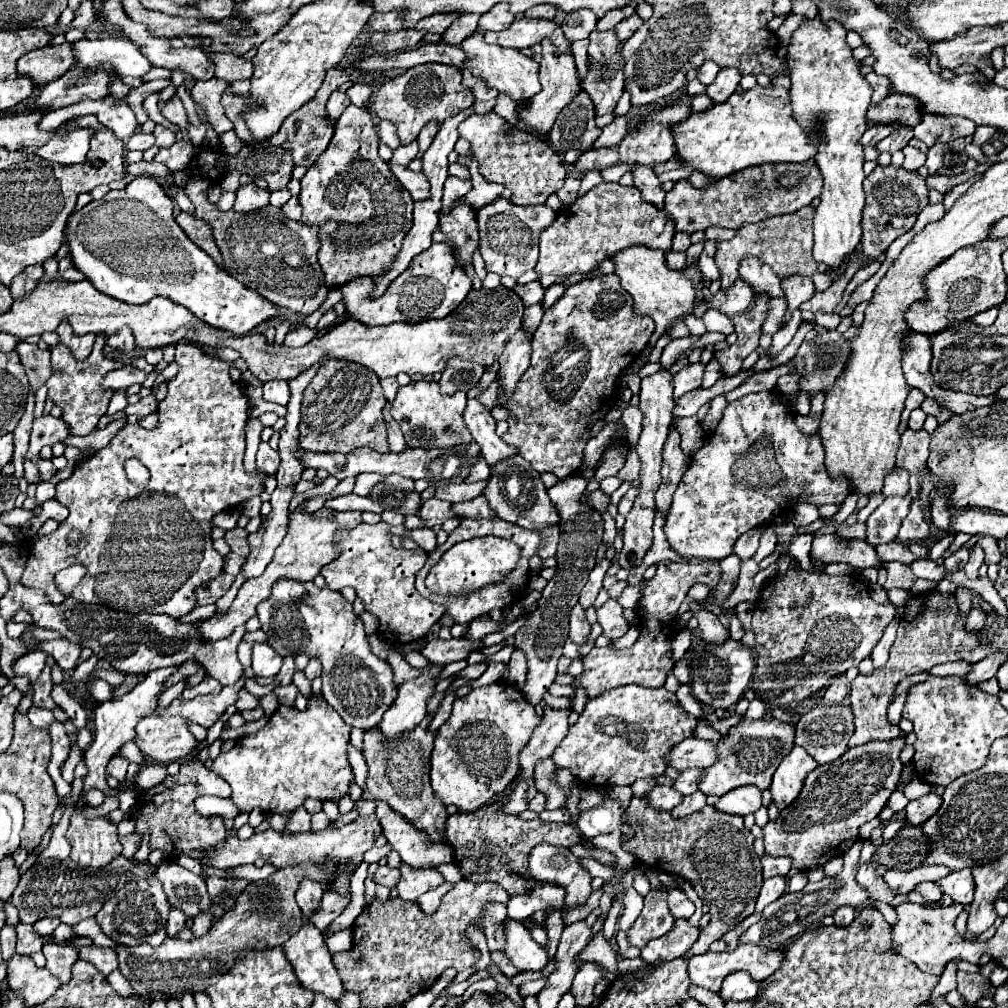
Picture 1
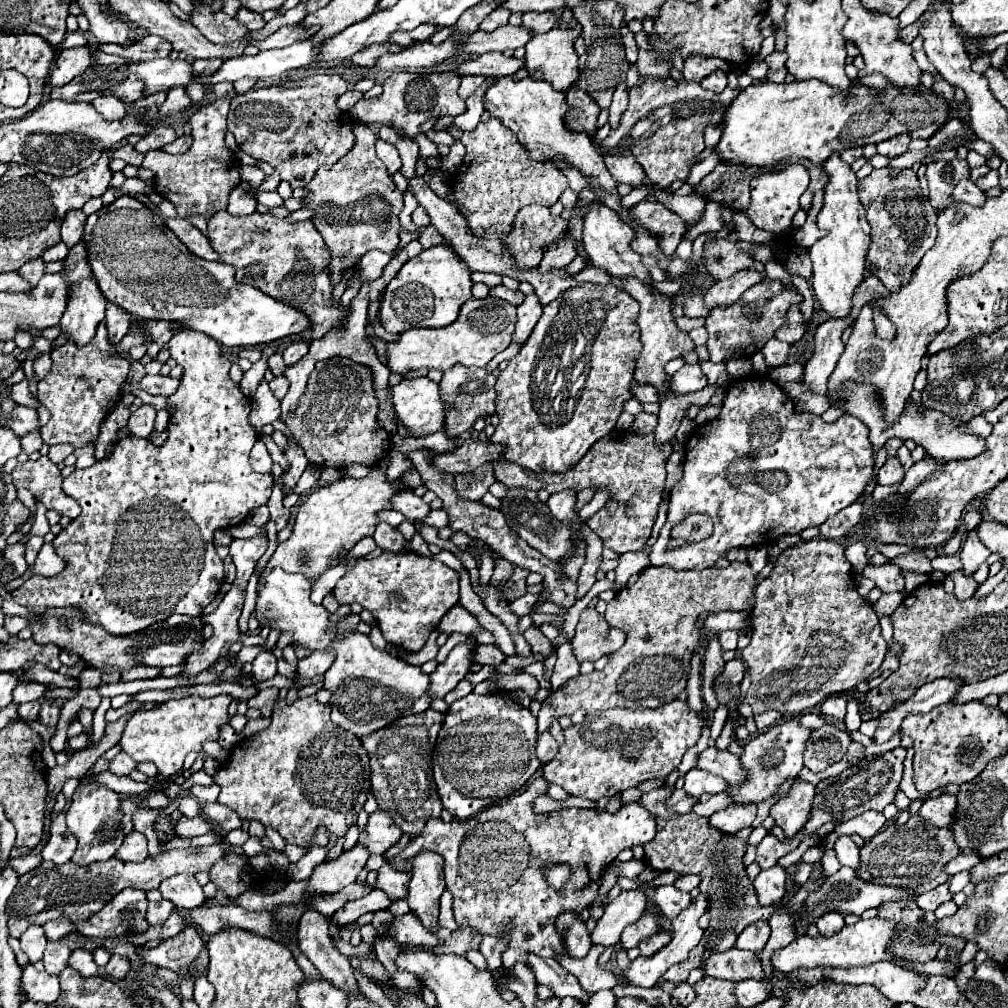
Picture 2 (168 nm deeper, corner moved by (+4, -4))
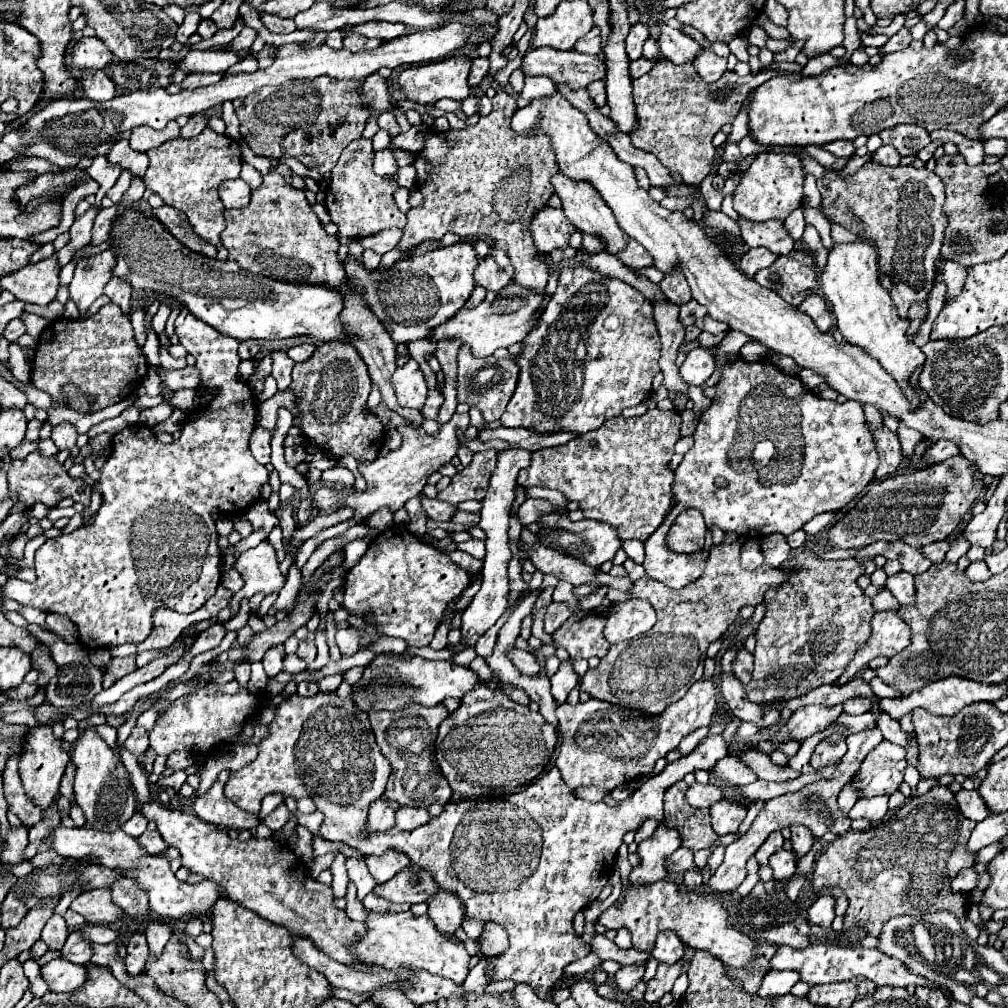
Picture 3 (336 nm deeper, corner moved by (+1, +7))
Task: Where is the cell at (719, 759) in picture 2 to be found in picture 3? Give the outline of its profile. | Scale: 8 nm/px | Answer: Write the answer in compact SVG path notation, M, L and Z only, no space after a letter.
M751 750L751 752L741 752L737 754L741 762L745 762L761 780L769 780L769 782L787 782L793 780L797 776L801 776L801 772L791 770L789 766L777 766L771 762L771 758L763 752Z

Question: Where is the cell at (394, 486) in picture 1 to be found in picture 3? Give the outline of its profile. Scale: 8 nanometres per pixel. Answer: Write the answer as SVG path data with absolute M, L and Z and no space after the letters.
M421 494L421 500L423 500L423 510L435 522L449 522L457 512L457 508L453 504L447 504L447 502L441 502L441 500L431 500L423 494Z

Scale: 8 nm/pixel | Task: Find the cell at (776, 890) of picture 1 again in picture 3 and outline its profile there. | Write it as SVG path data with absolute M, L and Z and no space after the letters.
M779 850L777 854L773 854L769 858L769 866L773 870L775 880L791 878L795 874L795 868L797 868L797 858L791 850Z

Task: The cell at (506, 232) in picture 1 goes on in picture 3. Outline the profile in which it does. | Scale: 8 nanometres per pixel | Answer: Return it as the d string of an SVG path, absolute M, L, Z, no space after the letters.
M545 206L533 216L533 240L541 252L551 252L555 248L567 248L569 236L577 228L565 218L561 208Z

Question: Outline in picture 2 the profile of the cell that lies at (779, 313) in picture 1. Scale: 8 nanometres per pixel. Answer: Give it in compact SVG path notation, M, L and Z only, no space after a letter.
M792 305L790 313L786 313L786 325L782 325L782 329L778 329L774 337L786 343L796 343L804 337L806 331L808 331L808 325L804 325L804 319L800 315L800 305Z

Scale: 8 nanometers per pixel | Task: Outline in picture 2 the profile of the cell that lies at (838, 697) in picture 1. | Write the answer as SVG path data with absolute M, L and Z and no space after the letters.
M830 695L830 699L820 703L820 713L844 719L844 715L846 715L846 699L842 695Z

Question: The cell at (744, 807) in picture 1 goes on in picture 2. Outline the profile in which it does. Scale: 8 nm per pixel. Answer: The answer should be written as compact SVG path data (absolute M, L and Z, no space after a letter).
M746 803L746 805L730 805L730 809L722 809L722 813L714 813L710 817L710 825L724 831L724 833L738 833L744 827L750 827L752 821L756 819L756 805Z

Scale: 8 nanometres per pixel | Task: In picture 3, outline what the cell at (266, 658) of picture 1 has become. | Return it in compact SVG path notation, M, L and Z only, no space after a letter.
M277 644L273 648L269 648L263 656L263 666L265 666L265 672L269 678L277 676L279 672L283 672L283 658L285 658L285 650L283 650L283 644Z

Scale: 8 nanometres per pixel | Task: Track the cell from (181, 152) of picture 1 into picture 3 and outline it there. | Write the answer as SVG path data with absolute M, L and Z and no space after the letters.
M195 114L195 116L191 116L189 122L181 128L181 138L193 138L193 136L201 134L205 126L207 126L207 116L205 116L205 114Z

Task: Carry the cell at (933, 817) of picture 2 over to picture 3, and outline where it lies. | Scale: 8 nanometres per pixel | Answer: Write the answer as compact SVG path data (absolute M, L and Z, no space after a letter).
M959 790L957 804L959 804L963 816L973 822L983 822L989 816L989 810L987 810L985 802L977 796L977 790Z

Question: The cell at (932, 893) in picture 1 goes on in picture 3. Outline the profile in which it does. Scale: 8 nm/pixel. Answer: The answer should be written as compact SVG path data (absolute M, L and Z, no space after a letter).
M973 868L969 870L961 870L955 880L953 880L953 890L961 890L961 892L971 892L975 886L977 886L979 878L977 878L977 872Z

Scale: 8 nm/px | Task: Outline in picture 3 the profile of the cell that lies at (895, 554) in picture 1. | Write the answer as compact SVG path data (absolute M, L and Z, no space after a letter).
M941 540L941 542L933 542L933 544L925 546L925 548L923 548L923 554L925 554L931 562L943 562L947 550L949 550L949 542L947 542L947 540Z

